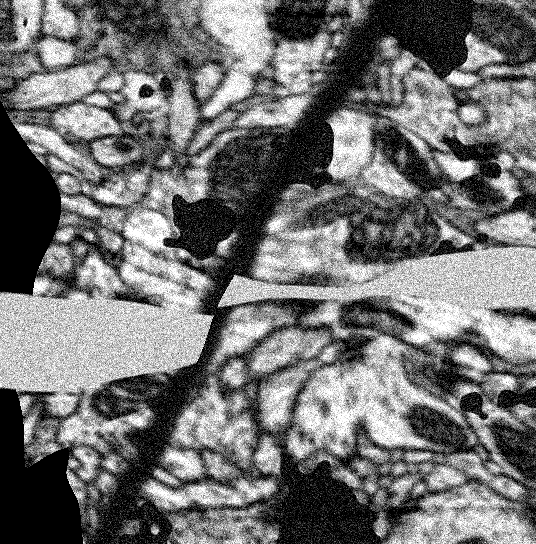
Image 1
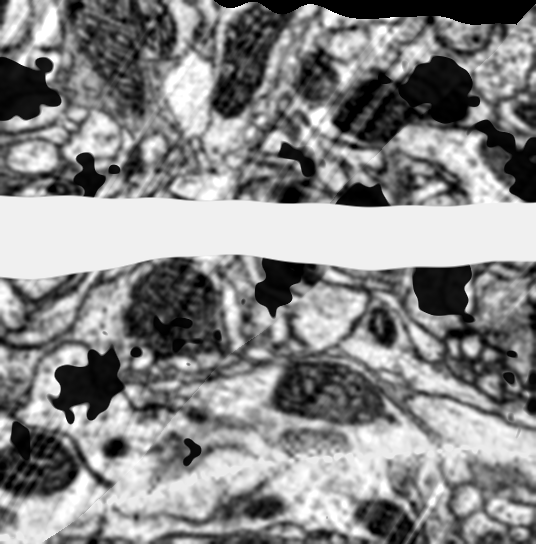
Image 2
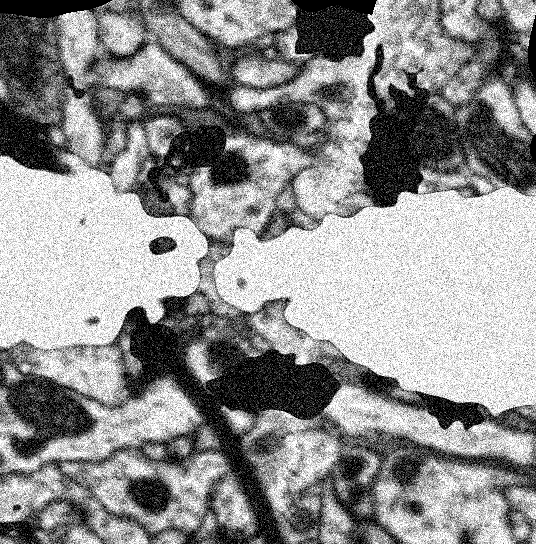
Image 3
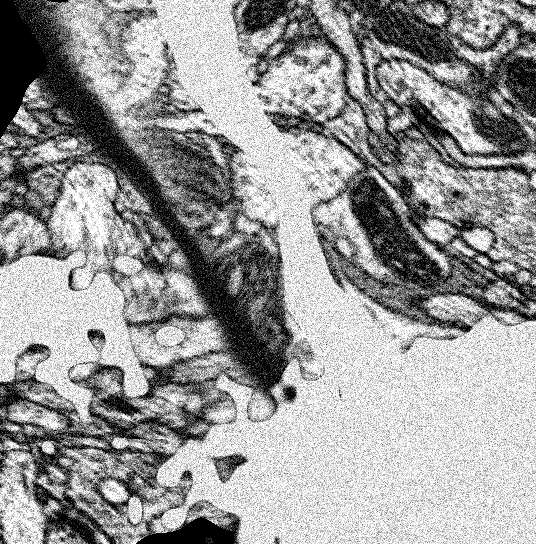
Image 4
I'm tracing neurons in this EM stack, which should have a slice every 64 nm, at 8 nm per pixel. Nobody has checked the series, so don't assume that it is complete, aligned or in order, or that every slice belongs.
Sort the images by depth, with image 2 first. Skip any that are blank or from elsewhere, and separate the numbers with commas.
2, 1, 4, 3

